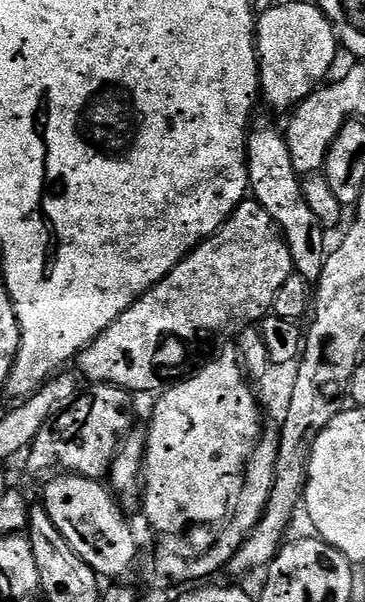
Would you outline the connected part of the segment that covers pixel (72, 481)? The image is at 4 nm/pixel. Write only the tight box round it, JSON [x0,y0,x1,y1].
[43,474,136,579]

